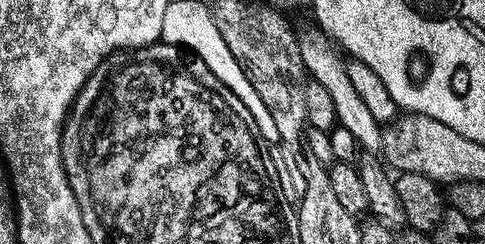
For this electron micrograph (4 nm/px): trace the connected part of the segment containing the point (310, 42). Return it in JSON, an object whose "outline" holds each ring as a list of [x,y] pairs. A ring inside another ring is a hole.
{"outline":[[[313,27],[313,29],[303,29],[299,32],[300,50],[302,51],[303,65],[305,72],[314,80],[322,84],[326,91],[330,92],[330,97],[334,101],[335,113],[339,126],[347,128],[359,148],[369,156],[379,156],[383,152],[384,134],[383,128],[374,115],[367,110],[366,103],[358,96],[358,91],[354,88],[348,75],[347,66],[340,61],[335,42],[323,29]]]}

